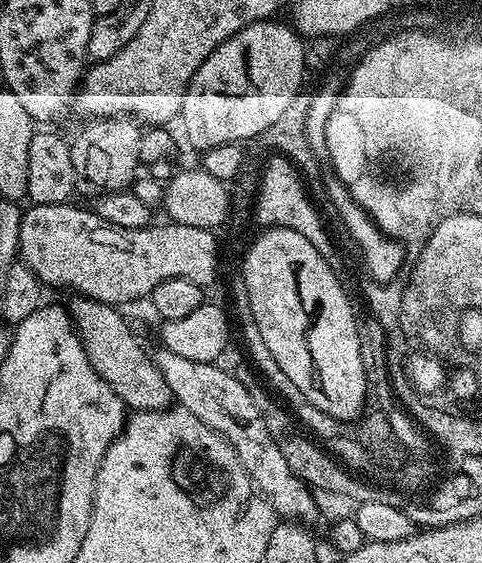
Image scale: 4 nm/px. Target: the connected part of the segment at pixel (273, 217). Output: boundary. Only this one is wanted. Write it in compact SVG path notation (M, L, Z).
M276 154L268 159L260 174L260 179L262 178L262 180L260 182L258 198L254 200L255 223L265 229L276 226L290 228L291 231L298 232L300 236L304 236L314 248L317 248L318 254L324 259L329 262L335 261L336 248L327 230L324 228L319 214L316 212L318 211L317 207L307 192L307 187L301 173L298 171L297 167L283 155Z

